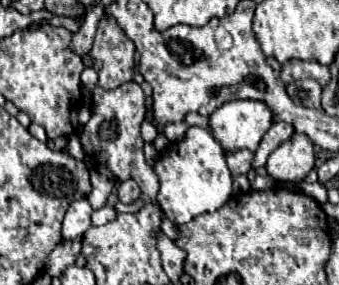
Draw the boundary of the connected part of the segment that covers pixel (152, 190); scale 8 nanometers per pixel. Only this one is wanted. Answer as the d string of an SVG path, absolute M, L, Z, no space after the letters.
M123 83L117 89L93 89L93 105L91 105L91 119L89 123L79 131L79 141L85 151L85 159L89 159L95 165L105 165L117 181L133 179L139 183L141 193L155 201L159 191L159 179L155 171L145 163L143 155L143 139L141 139L141 123L145 119L145 93L135 83Z

